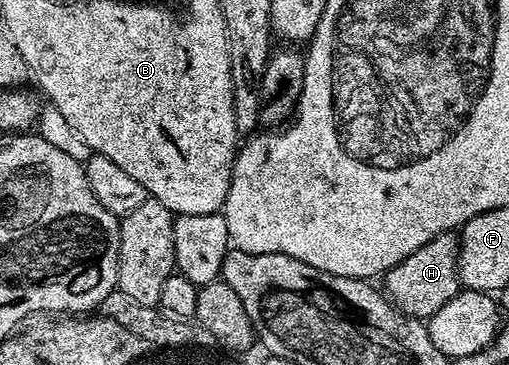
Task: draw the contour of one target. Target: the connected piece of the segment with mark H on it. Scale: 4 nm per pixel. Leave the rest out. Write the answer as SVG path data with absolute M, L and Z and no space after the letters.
M456 232L435 235L430 243L425 243L412 252L402 263L388 270L384 274L383 284L386 294L393 302L393 306L403 311L408 317L428 319L447 303L462 288L457 264L460 259L460 240Z

